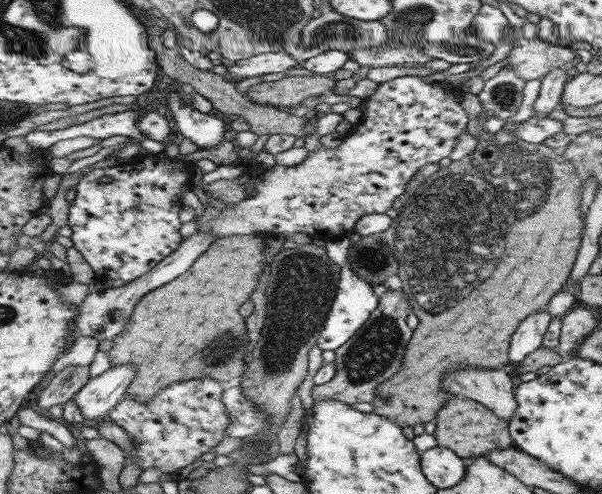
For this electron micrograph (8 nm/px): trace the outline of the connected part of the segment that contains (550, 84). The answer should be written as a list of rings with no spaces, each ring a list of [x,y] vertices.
[[[557,67],[549,71],[542,80],[540,95],[534,102],[535,119],[545,119],[553,109],[558,108],[560,97],[563,95],[564,85],[567,83],[567,75],[564,67]]]

